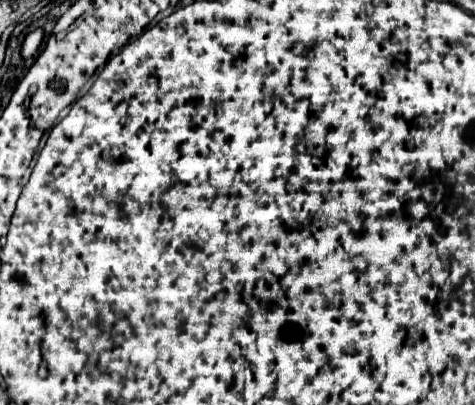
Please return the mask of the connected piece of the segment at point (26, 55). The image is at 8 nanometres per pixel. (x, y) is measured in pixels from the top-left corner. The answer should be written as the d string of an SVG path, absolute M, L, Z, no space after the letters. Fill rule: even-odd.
M36 28L32 30L30 34L26 34L22 46L20 46L20 56L22 60L30 60L30 58L36 58L38 52L40 52L40 46L44 42L44 30L42 28Z

